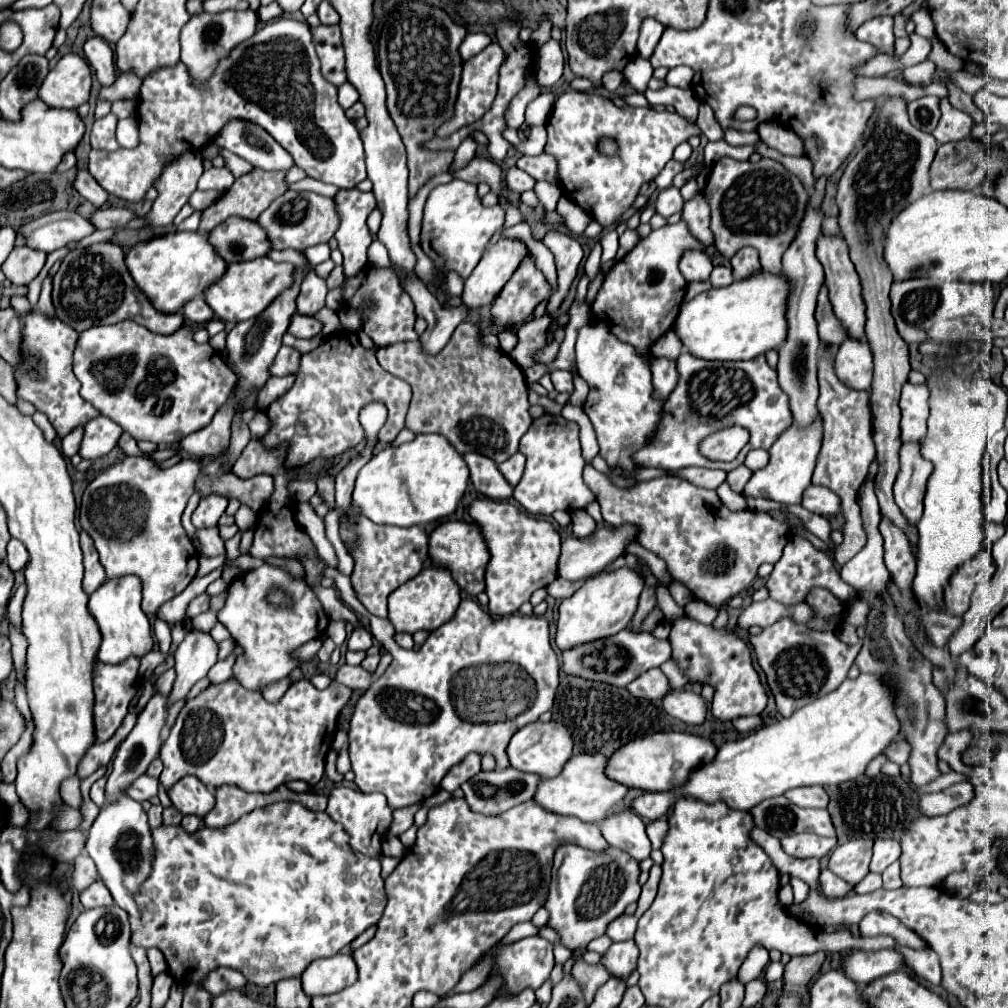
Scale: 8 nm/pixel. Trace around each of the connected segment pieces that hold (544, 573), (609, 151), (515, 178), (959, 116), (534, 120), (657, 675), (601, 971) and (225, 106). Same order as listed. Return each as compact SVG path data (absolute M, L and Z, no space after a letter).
M478 499L470 505L470 515L482 525L488 549L492 553L486 573L488 609L494 615L512 615L524 601L530 599L536 589L542 589L556 579L560 535L548 519L522 513L508 503Z
M602 137L600 143L598 143L598 149L600 153L604 153L606 157L614 157L618 153L618 143L614 139L608 139L608 137Z
M510 167L508 173L506 173L506 187L512 189L512 191L526 191L526 189L534 189L536 185L536 179L530 177L526 171L518 169L518 167Z
M948 97L940 99L940 111L942 111L942 117L938 121L938 127L932 131L932 135L938 141L938 145L942 145L946 141L964 139L966 135L970 135L970 131L976 125L968 115L964 115L962 111L952 107Z
M542 91L534 101L528 103L526 107L526 125L528 127L536 127L536 125L546 125L546 119L552 111L554 105L554 97L548 91Z
M656 667L656 669L648 669L648 673L642 673L640 677L636 677L630 685L626 685L626 689L634 697L658 699L666 691L670 691L670 685L668 685L668 679L664 677L664 673Z
M576 961L574 967L572 967L572 973L574 973L574 977L580 981L580 985L584 987L584 991L586 991L586 1001L588 1001L588 1003L592 1003L592 997L594 997L596 989L598 989L602 983L606 983L608 977L610 977L600 963L598 963L598 965L588 965L588 963L584 963L584 961Z
M278 19L262 29L258 29L248 41L240 43L228 59L220 61L212 81L208 83L208 91L200 91L192 85L188 71L182 65L158 69L142 83L140 91L140 145L138 149L120 149L112 153L90 151L88 171L92 177L110 193L130 203L138 203L144 199L148 187L152 187L154 179L162 171L166 159L172 159L190 149L202 149L208 145L214 135L230 121L232 117L240 117L262 125L292 157L298 167L302 167L308 177L332 183L340 189L352 189L360 181L366 179L364 165L364 149L358 129L350 119L346 119L344 109L336 101L336 87L328 85L324 77L320 77L320 61L310 43L310 27L296 19Z

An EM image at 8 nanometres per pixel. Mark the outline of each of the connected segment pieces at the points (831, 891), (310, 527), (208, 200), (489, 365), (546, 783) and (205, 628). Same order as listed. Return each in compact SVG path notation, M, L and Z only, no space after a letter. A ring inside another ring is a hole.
M822 869L820 873L820 889L826 897L836 899L836 897L844 897L848 891L848 883L840 881L840 877L836 877L830 869Z
M304 501L304 503L298 503L296 505L296 521L300 521L302 529L308 531L308 535L312 537L320 557L332 567L332 569L338 569L338 557L336 557L336 551L332 547L332 543L328 541L326 537L326 527L324 527L324 519L316 515L314 507Z
M194 191L194 195L190 197L190 205L196 209L196 211L202 211L206 209L208 205L216 203L216 199L220 197L220 191Z
M460 323L436 357L424 355L420 341L382 347L376 357L386 371L412 387L414 395L404 425L412 433L440 433L460 455L476 451L496 463L518 451L522 435L532 425L526 377L500 349L480 347L474 323Z
M602 753L574 755L564 765L564 769L558 777L540 781L534 801L538 801L538 805L542 805L544 809L558 813L558 815L572 815L572 817L578 817L580 821L586 821L586 823L602 821L602 817L608 815L610 809L614 809L614 805L622 803L626 793L630 791L626 785L622 785L606 775L608 759L610 757L602 755Z
M224 593L222 595L218 595L218 599L214 599L212 601L212 607L210 607L210 611L206 611L206 613L202 613L202 615L198 615L198 617L194 617L192 619L192 627L190 627L190 631L202 631L202 633L210 633L210 629L216 625L216 609L224 603L224 601L220 601L220 599L224 599Z

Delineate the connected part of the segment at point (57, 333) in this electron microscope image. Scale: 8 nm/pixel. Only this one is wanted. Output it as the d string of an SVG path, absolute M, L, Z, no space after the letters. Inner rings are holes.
M40 311L20 315L24 321L24 365L16 369L18 397L30 401L38 411L46 413L60 437L68 435L74 427L86 425L100 413L80 397L80 381L72 373L72 353L78 333L68 329L60 319L46 319Z

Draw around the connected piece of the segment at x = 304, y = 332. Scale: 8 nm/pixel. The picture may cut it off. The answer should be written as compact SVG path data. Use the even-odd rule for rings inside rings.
M294 313L288 325L288 333L294 337L314 337L320 333L320 329L322 329L322 323L316 317L308 317L300 313Z

